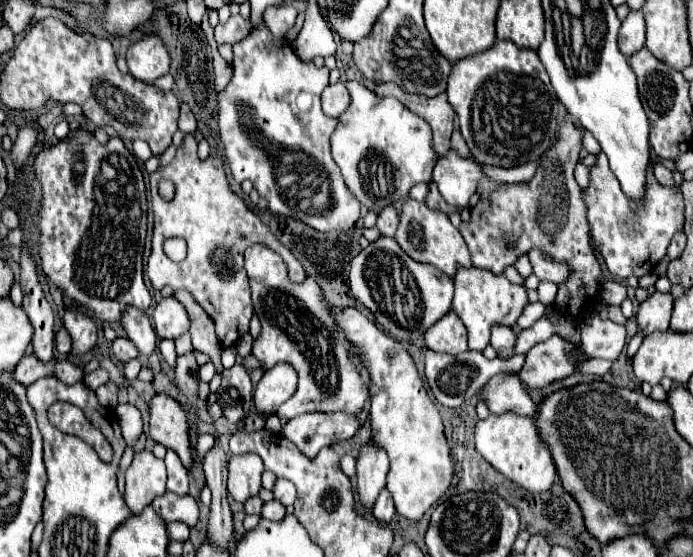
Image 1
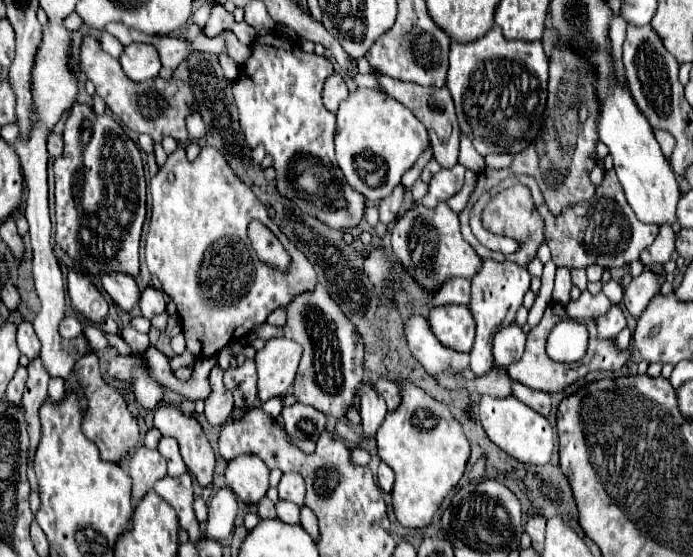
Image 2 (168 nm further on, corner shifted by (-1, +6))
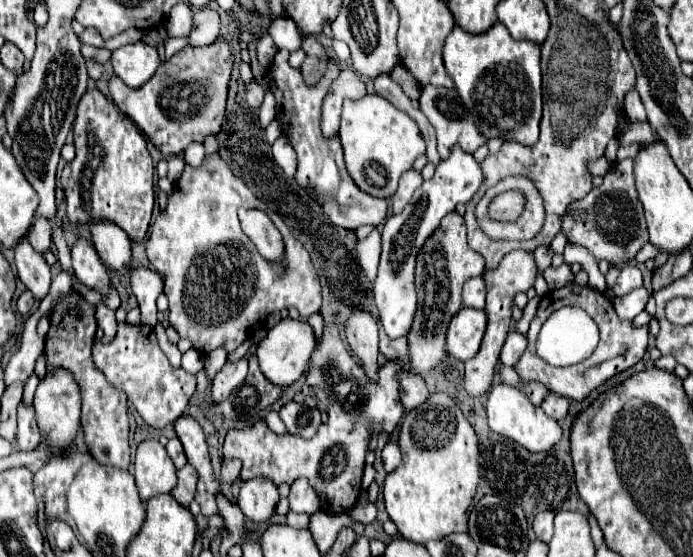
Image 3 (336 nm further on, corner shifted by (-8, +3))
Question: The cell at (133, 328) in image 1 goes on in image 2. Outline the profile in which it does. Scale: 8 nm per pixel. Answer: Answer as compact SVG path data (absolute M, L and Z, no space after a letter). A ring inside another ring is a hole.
M109 272L101 274L101 284L107 290L107 294L115 300L115 304L121 308L121 312L131 312L137 306L139 300L139 288L131 274L125 272Z

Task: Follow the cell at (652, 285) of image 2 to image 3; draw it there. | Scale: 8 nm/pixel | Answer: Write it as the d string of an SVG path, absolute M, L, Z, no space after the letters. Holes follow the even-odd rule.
M628 265L626 269L620 271L620 279L612 289L618 297L622 297L622 295L628 295L628 291L634 291L636 287L642 287L642 273L638 267Z

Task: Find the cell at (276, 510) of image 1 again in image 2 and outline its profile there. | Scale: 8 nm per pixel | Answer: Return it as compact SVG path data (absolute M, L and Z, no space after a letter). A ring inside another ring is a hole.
M277 502L277 516L283 520L283 522L289 522L289 524L299 524L299 508L295 504L289 504L289 502Z

